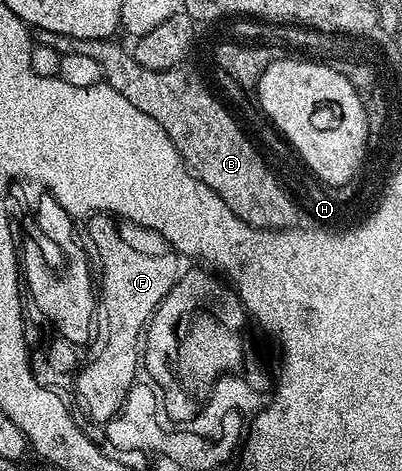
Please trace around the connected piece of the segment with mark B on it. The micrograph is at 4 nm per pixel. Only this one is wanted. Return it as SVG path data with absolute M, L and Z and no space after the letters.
M44 29L34 30L33 37L38 44L40 41L45 48L56 49L56 54L89 55L89 59L96 60L101 66L106 84L111 85L113 91L125 95L125 99L129 99L129 103L133 103L133 107L137 107L137 111L145 111L145 115L149 115L149 119L157 119L157 123L161 123L165 135L169 135L173 147L177 147L187 168L195 176L200 177L213 191L217 191L217 195L221 195L221 199L225 199L229 211L236 213L245 223L287 225L288 222L295 219L295 209L292 208L291 201L276 188L275 181L268 176L267 170L260 164L259 157L255 156L251 146L247 145L243 136L240 136L239 129L236 128L236 114L231 114L215 98L214 91L193 70L187 69L188 67L180 67L165 71L149 71L149 67L141 67L141 63L137 63L135 54L130 48L122 49L117 43L118 40L115 39L106 41L77 39L73 35L61 35Z

